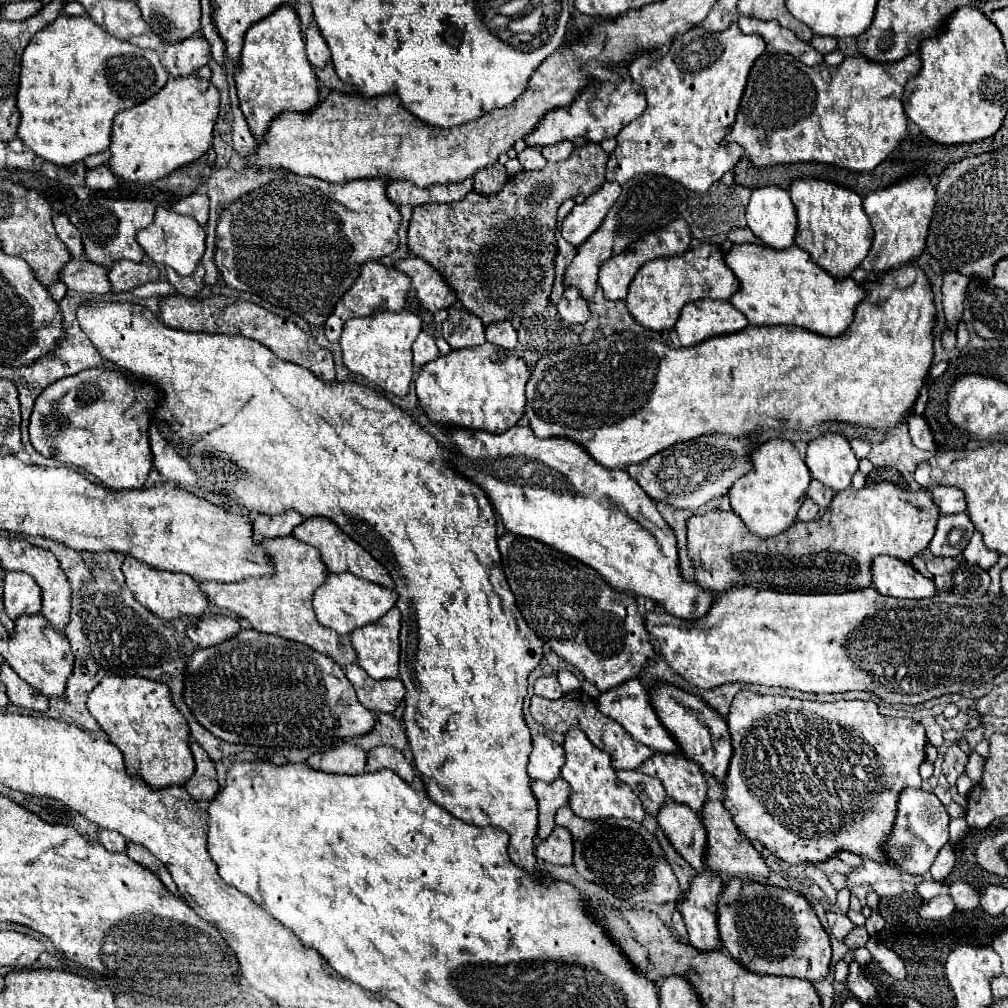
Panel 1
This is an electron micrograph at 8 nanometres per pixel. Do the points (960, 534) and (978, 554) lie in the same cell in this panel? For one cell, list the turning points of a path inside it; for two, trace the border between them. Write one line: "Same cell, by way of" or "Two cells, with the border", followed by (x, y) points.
Two cells, with the border (962, 554), (975, 530)

